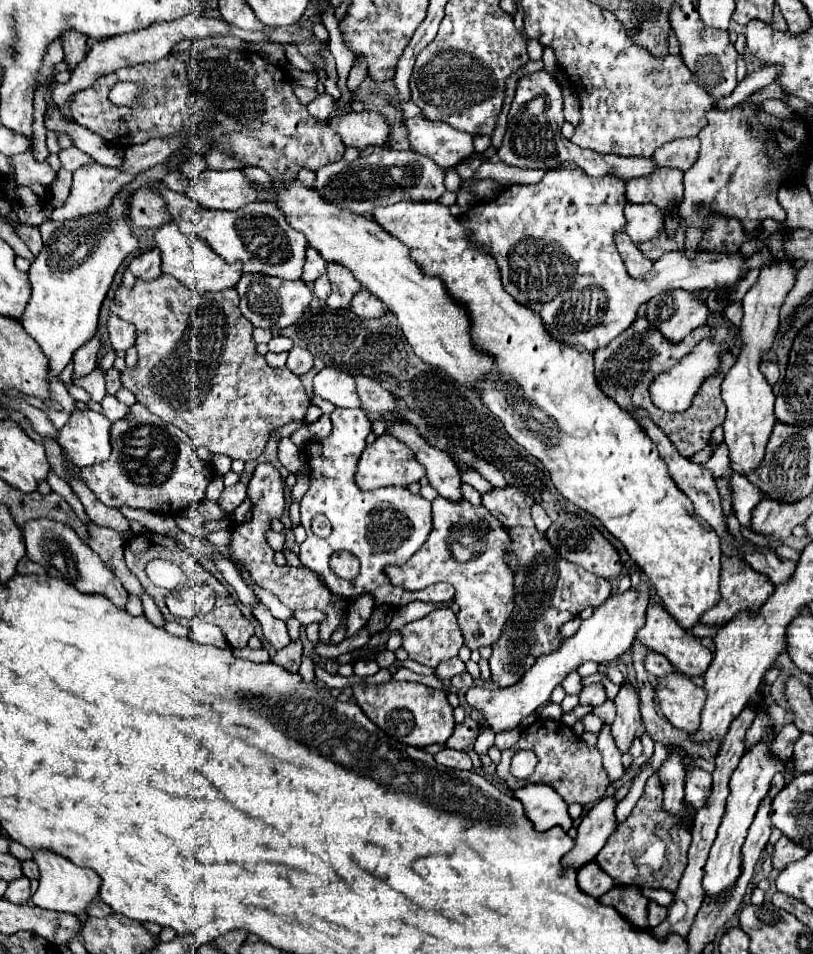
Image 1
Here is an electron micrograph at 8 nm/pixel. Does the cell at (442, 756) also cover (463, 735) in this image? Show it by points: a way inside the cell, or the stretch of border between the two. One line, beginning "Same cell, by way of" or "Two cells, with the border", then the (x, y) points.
Two cells, with the border (445, 748), (453, 748), (458, 749), (459, 751), (467, 752), (467, 755), (469, 755), (469, 757), (472, 759), (473, 769)

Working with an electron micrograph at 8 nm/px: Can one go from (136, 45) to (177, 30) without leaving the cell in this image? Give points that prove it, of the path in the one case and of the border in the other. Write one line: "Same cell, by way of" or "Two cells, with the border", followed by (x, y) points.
Same cell, by way of (136, 44)

